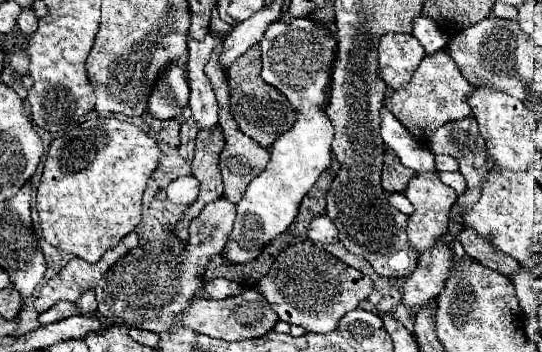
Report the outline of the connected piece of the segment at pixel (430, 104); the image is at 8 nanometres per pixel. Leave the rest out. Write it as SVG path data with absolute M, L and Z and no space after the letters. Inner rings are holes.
M438 51L432 57L424 57L418 65L412 81L404 87L394 91L394 95L388 99L386 109L420 141L428 143L428 139L434 135L434 131L452 121L452 119L464 119L470 117L472 109L466 101L466 97L472 95L472 85L460 75L456 63L450 59L446 51Z

